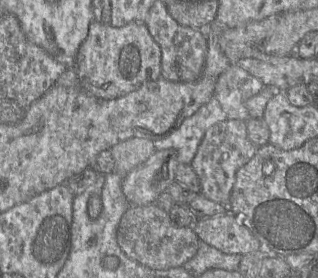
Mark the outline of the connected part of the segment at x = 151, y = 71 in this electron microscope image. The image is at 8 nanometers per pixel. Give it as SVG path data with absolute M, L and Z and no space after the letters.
M93 20L76 55L74 68L83 89L102 99L116 99L135 91L147 81L161 77L161 49L145 23L131 22L122 27L113 27Z

